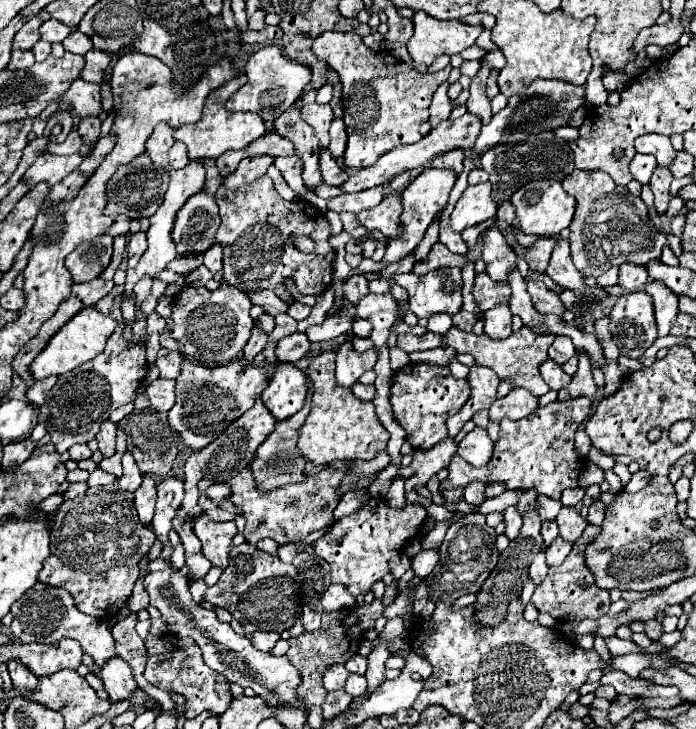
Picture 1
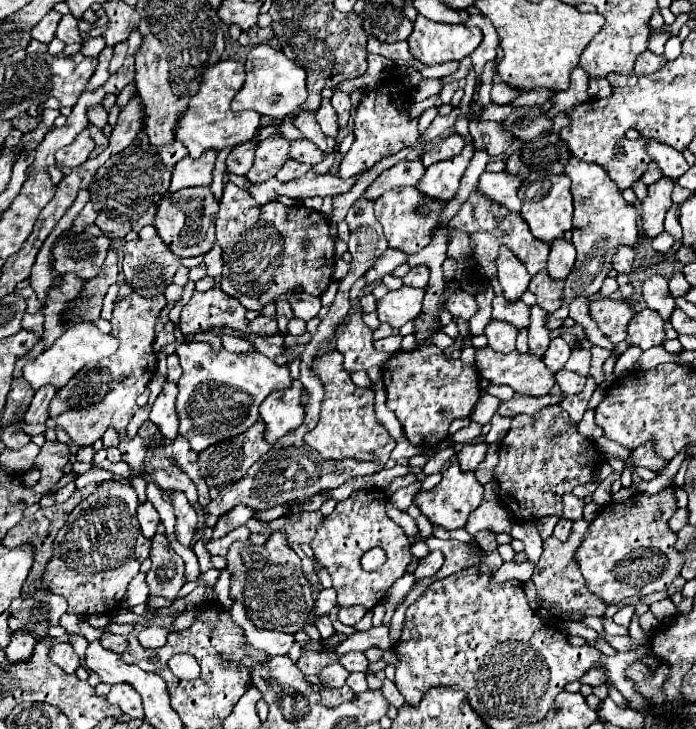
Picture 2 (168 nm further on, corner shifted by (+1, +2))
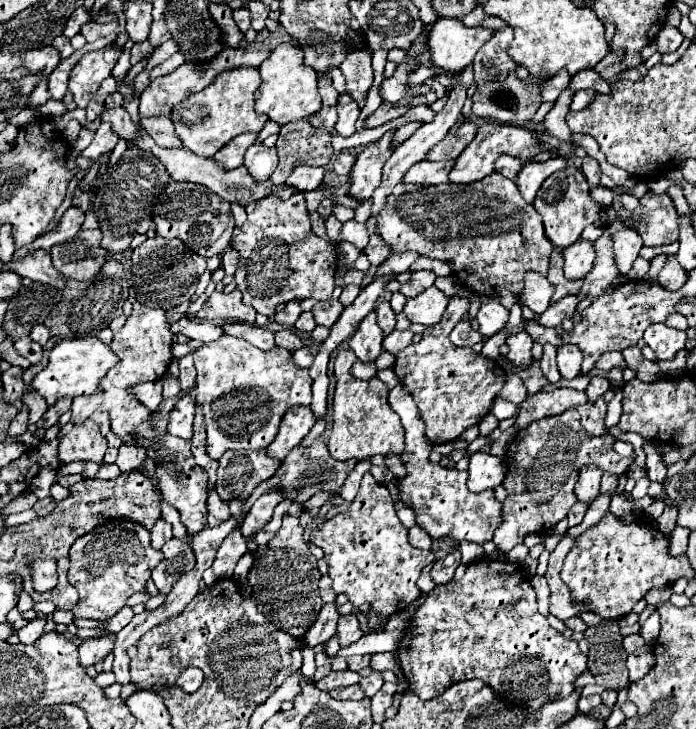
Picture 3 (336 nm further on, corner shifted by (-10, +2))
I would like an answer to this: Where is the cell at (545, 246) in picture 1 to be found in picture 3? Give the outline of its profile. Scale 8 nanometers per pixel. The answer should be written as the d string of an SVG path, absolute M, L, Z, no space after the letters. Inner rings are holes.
M498 172L468 186L398 184L380 212L378 230L394 252L414 250L452 262L458 280L480 296L494 296L500 290L518 294L524 272L534 270L546 276L554 250L544 234L540 214L520 198L514 182Z

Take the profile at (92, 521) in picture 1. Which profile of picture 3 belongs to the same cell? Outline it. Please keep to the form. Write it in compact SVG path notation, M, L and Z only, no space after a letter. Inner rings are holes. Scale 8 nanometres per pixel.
M110 518L92 532L76 538L76 542L70 546L68 570L68 582L80 594L80 600L72 610L74 616L94 620L112 618L126 606L126 600L134 592L144 590L146 582L150 580L150 572L162 558L162 552L150 546L150 532L142 524L126 518Z

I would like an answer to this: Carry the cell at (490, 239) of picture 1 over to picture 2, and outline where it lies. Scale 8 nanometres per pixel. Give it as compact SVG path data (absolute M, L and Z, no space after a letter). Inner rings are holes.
M505 246L501 248L501 254L497 258L497 278L503 286L503 296L507 302L517 302L529 288L529 272L519 262L517 256L513 256Z

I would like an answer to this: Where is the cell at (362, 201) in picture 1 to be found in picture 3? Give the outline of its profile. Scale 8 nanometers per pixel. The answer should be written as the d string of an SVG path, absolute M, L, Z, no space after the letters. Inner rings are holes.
M422 160L416 162L406 176L402 178L402 184L444 184L448 182L448 172L452 170L454 162L430 162L430 160Z

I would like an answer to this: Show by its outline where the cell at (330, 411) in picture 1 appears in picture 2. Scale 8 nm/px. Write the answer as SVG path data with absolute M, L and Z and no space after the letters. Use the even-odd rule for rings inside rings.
M327 350L317 358L317 376L323 382L325 398L321 406L321 420L315 430L305 436L305 444L315 448L327 460L367 460L367 462L381 462L385 464L395 448L395 440L389 436L385 426L377 420L373 410L373 390L371 388L357 388L353 386L347 370L343 368L341 352Z

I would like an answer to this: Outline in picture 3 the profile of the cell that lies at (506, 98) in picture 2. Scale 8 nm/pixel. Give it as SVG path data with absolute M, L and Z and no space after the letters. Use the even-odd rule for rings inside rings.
M560 70L560 74L540 82L538 84L538 92L540 92L542 102L556 102L556 98L568 86L568 82L570 82L570 78L568 78L568 74L564 74L564 70Z

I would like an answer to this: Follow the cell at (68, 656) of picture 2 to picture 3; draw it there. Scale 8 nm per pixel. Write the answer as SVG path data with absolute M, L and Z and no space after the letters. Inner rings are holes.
M92 638L92 640L84 640L78 646L80 666L82 668L94 666L98 660L102 660L106 654L110 654L112 648L114 648L114 640L112 638Z

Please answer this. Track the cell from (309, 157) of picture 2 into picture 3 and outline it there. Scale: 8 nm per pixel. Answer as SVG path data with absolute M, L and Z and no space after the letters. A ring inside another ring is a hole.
M350 150L338 152L338 154L334 156L334 162L332 162L332 170L334 170L336 174L342 174L342 176L346 176L346 174L352 170L354 162L356 162L356 156L354 156Z

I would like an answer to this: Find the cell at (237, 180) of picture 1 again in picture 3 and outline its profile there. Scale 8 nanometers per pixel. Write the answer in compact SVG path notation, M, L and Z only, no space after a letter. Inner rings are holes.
M294 120L280 128L278 132L278 166L272 174L274 184L284 184L288 174L298 164L308 166L328 166L332 162L334 150L330 146L330 134L316 130L308 120Z

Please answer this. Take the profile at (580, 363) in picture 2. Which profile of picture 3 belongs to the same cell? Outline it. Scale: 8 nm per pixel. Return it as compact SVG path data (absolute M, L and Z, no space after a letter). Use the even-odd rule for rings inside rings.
M606 352L600 356L600 360L596 362L596 368L598 370L610 370L610 368L626 368L626 362L622 358L622 352Z

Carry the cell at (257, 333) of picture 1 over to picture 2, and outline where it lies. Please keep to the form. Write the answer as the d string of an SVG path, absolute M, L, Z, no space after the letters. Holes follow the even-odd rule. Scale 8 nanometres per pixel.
M259 314L253 322L249 322L249 332L261 334L261 336L273 336L273 334L279 332L279 330L277 330L277 320Z

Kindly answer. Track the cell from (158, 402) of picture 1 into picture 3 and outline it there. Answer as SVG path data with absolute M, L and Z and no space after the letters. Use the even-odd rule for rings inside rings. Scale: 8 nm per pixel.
M190 394L182 396L176 406L170 410L168 420L168 434L178 438L192 438L192 420L194 420L194 398Z

